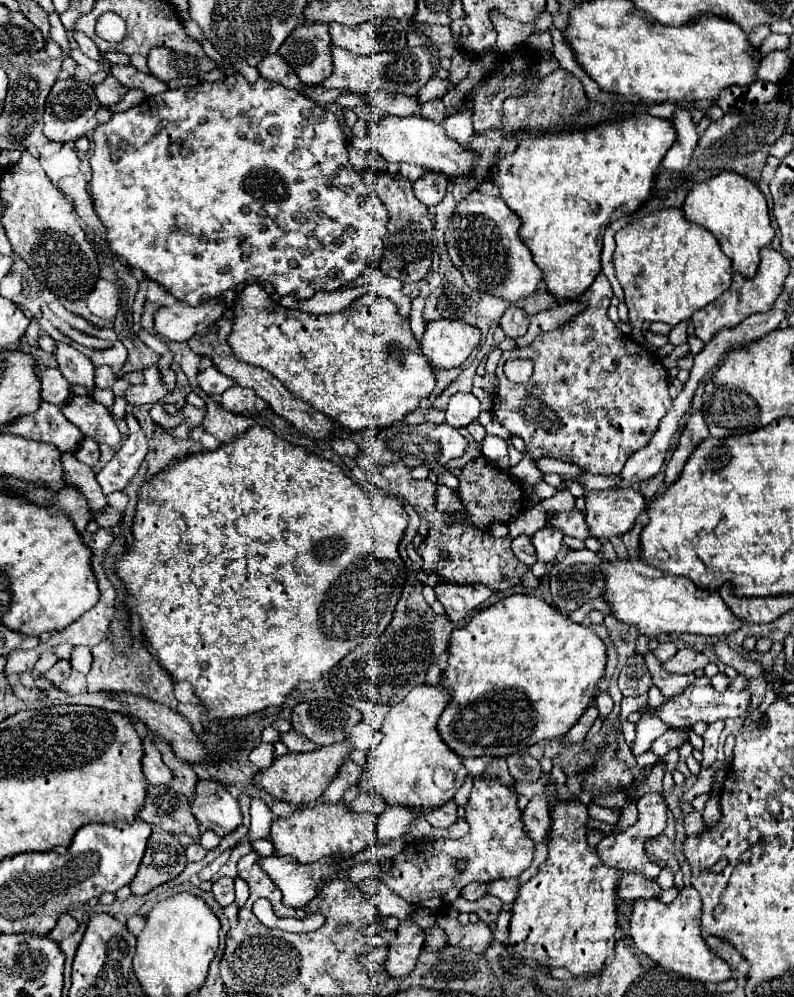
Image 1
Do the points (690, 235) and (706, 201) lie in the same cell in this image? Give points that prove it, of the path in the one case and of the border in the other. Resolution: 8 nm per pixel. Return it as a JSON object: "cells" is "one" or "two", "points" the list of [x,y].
{"cells":"two","points":[[681,208],[686,220],[699,227],[706,228],[707,231],[712,232],[714,236],[718,237],[722,250],[732,261],[735,273]]}

